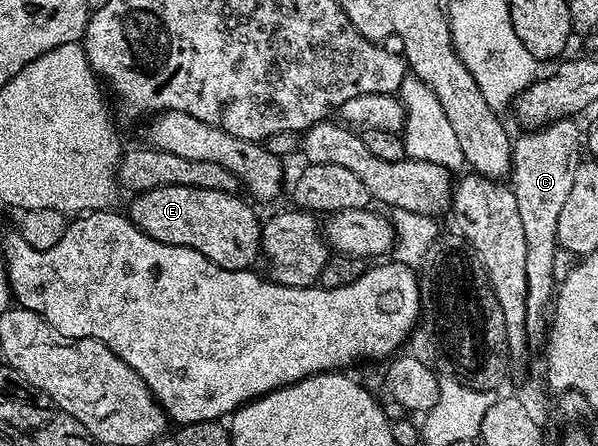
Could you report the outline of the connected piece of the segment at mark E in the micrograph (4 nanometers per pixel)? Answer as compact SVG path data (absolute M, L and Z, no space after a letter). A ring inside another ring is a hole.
M158 186L149 192L133 195L132 205L126 212L132 223L150 238L193 248L226 270L243 272L251 269L256 259L261 259L262 220L256 217L255 210L251 208L253 205L241 196L198 186Z

